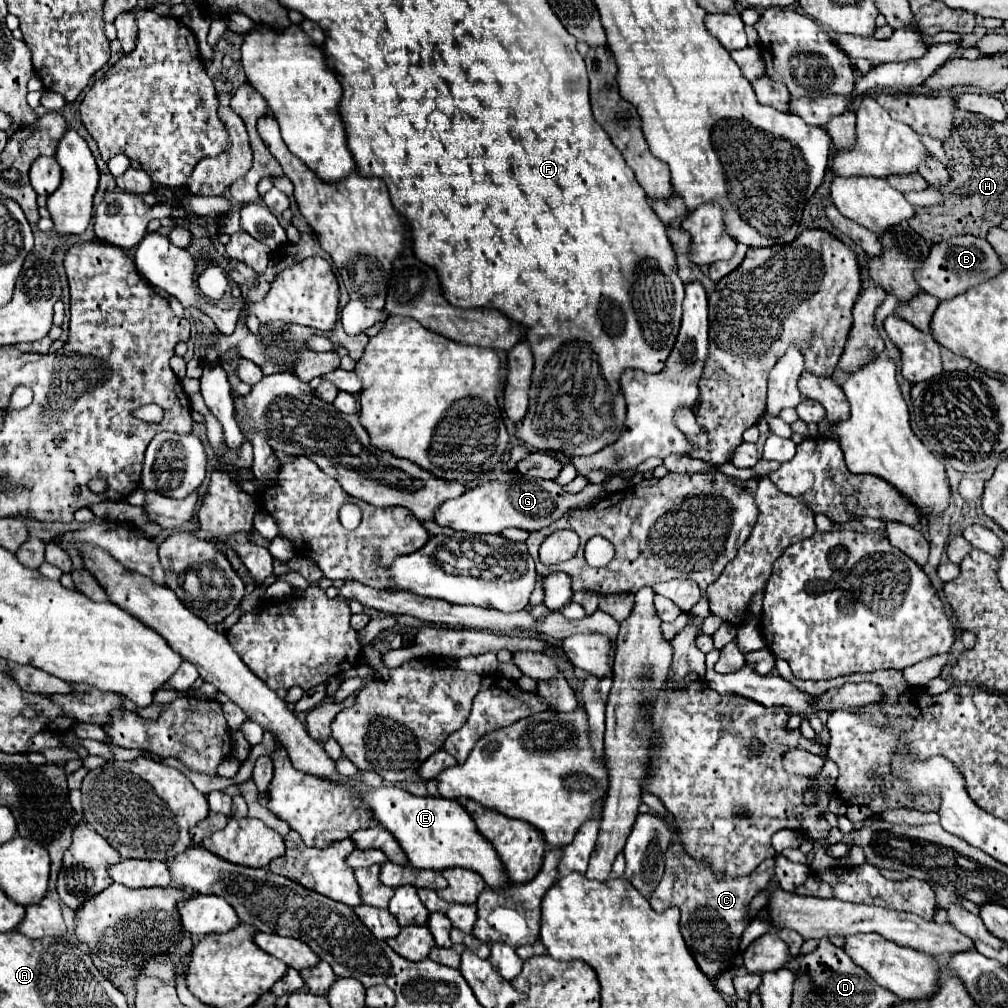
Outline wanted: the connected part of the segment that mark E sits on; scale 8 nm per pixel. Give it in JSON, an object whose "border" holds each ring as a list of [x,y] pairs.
{"border":[[[385,785],[371,791],[361,791],[359,797],[371,807],[373,821],[387,827],[395,835],[413,867],[435,871],[443,871],[447,867],[463,867],[479,873],[495,891],[511,887],[511,881],[505,873],[503,863],[499,861],[495,847],[487,843],[487,839],[479,833],[475,821],[467,815],[465,807],[461,807],[455,799],[415,797],[405,789]]]}

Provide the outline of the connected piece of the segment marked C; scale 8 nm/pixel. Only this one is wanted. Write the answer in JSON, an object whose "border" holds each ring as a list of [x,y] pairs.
{"border":[[[673,843],[665,855],[665,875],[651,895],[649,903],[659,913],[669,907],[681,909],[681,933],[683,939],[695,957],[699,969],[713,979],[733,961],[739,951],[739,941],[743,931],[747,929],[747,905],[749,901],[761,893],[769,881],[773,879],[773,859],[763,861],[751,875],[741,879],[717,879],[709,873],[709,867],[701,861],[693,861],[685,855],[679,843]]]}

